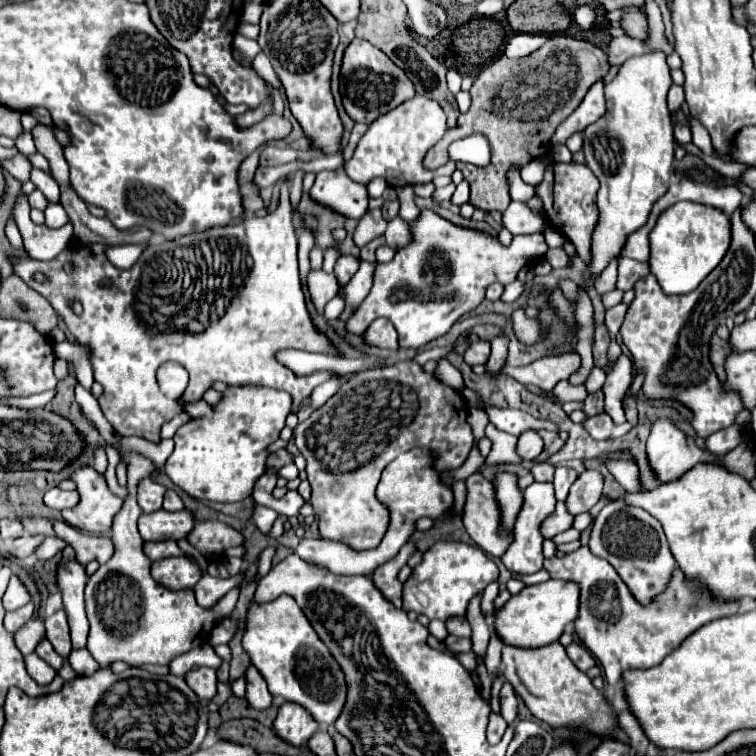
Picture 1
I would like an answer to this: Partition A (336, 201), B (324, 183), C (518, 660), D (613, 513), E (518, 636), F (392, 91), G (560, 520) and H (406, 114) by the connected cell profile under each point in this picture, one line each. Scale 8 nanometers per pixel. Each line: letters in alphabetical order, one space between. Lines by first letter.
A B
C
D
E
F
G
H

